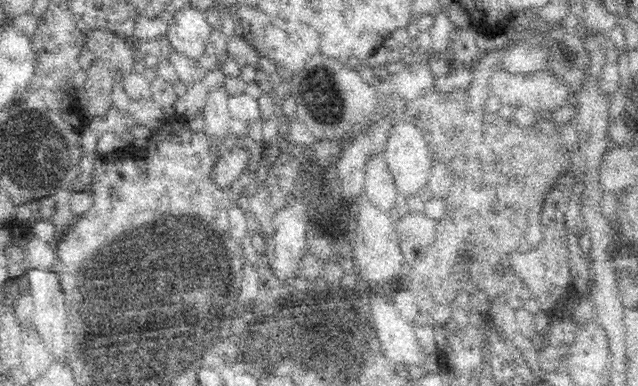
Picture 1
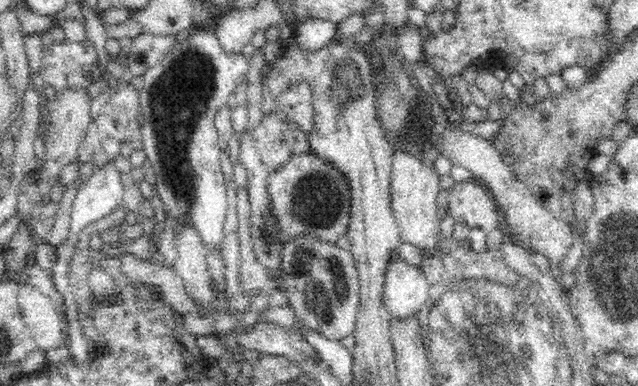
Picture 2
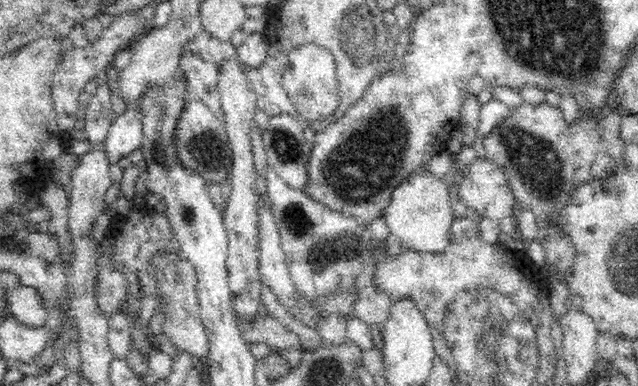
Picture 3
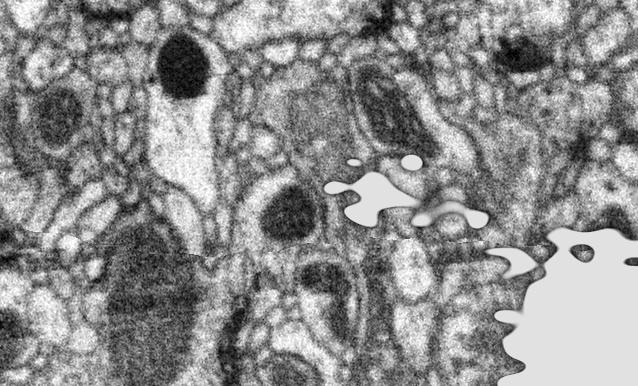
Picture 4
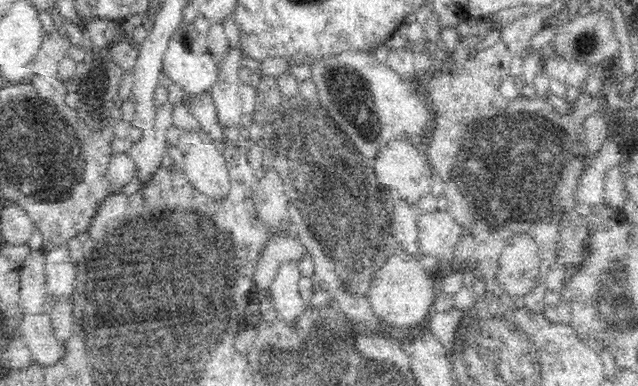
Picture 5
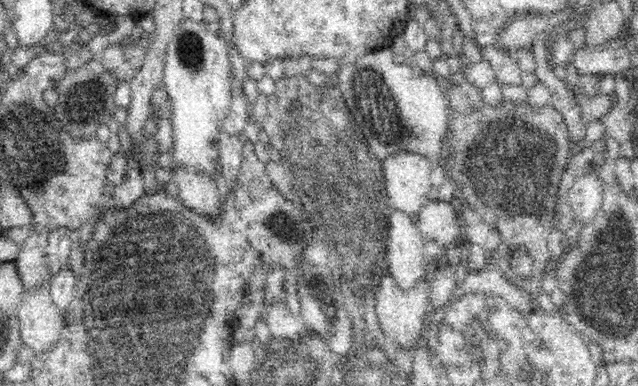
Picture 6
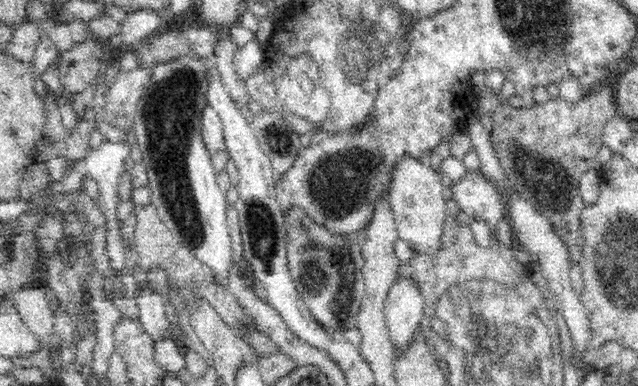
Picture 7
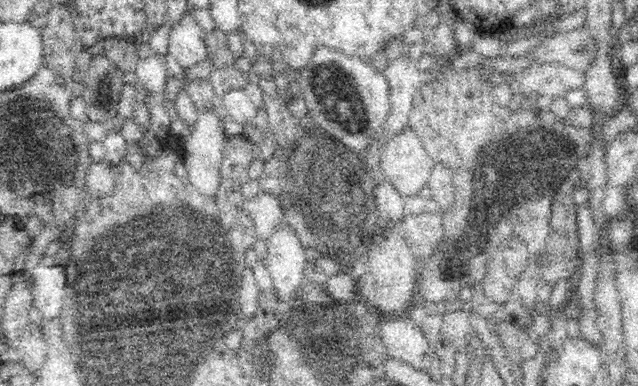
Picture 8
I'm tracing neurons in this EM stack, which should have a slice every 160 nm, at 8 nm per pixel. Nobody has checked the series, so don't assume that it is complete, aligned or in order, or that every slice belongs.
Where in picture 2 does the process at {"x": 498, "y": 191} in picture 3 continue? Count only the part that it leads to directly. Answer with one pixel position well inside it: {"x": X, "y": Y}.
{"x": 470, "y": 204}

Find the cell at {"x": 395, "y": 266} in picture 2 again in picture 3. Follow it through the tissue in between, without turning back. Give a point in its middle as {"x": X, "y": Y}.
{"x": 408, "y": 341}

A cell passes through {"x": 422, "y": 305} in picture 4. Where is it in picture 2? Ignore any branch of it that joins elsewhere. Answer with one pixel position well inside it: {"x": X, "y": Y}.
{"x": 414, "y": 372}

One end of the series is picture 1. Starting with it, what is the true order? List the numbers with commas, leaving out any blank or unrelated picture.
1, 8, 5, 6, 4, 2, 7, 3

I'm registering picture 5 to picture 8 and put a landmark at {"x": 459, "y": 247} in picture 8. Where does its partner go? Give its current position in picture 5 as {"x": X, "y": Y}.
{"x": 466, "y": 249}

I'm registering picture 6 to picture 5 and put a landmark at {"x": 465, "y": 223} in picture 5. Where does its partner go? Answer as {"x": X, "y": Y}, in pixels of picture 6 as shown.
{"x": 458, "y": 221}

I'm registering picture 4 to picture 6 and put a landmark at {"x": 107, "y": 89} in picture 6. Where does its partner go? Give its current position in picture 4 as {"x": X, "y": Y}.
{"x": 99, "y": 88}

